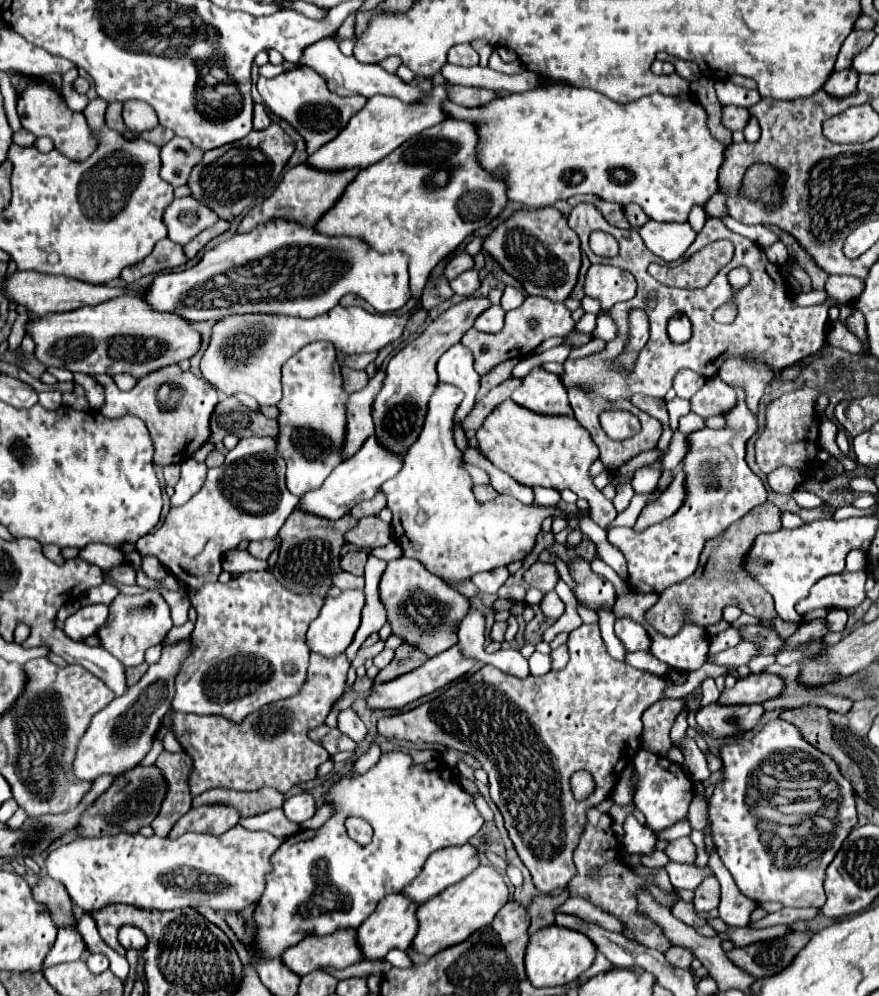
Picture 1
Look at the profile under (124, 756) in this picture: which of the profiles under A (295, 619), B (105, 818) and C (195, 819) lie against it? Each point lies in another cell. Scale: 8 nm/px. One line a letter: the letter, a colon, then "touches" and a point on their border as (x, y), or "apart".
A: touches (176, 673)
B: touches (126, 771)
C: apart

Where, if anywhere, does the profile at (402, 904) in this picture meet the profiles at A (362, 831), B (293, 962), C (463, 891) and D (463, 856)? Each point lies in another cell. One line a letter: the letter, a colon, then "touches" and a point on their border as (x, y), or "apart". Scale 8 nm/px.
A: apart
B: touches (356, 945)
C: touches (415, 927)
D: touches (409, 898)

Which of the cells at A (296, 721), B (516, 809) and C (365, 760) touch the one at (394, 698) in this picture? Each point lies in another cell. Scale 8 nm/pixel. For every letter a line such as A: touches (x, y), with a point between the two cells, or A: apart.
A: apart
B: touches (459, 678)
C: apart

